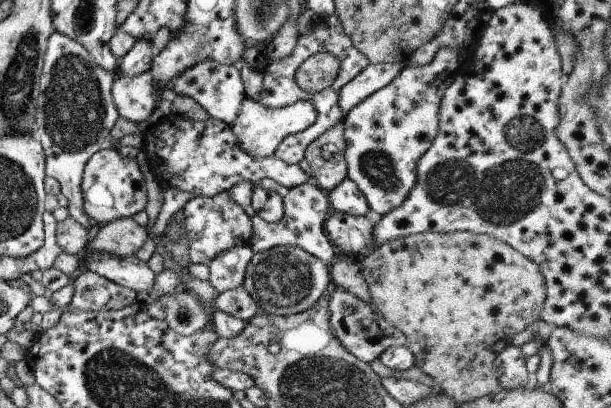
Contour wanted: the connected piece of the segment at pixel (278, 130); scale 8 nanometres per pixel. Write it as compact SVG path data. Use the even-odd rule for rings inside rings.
M245 97L240 103L240 109L230 124L232 135L240 145L240 149L250 155L250 159L264 159L273 155L277 145L284 137L305 130L316 117L314 107L307 101L297 101L283 108L266 108L260 103Z

